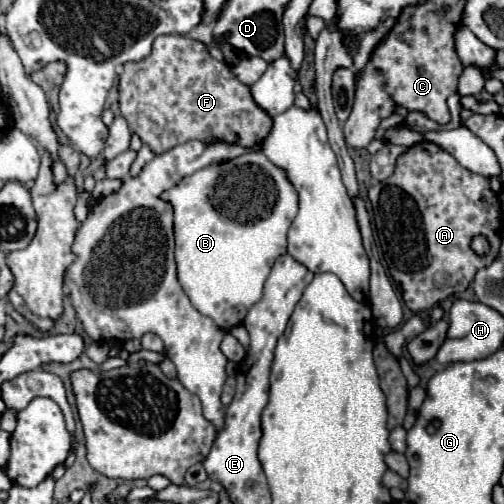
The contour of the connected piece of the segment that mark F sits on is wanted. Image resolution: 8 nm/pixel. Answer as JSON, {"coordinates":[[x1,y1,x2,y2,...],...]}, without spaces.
{"coordinates":[[159,35,153,41,149,57,123,65,119,79,119,105,121,115,129,123,129,129,137,133,141,141,157,155,191,139,227,143,239,139,239,145,251,147,261,143,271,131,271,117,255,103,249,87,229,71,227,63,213,59,205,43,185,35]]}

